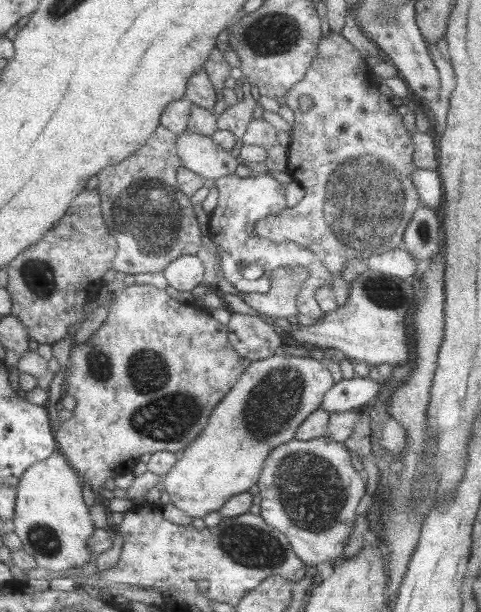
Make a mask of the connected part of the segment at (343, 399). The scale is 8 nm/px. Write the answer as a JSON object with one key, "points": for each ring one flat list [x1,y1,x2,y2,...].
{"points":[[368,377,342,379,335,383,332,389,323,398,320,408,327,412,342,412,350,409,368,409,381,391,379,383]]}

